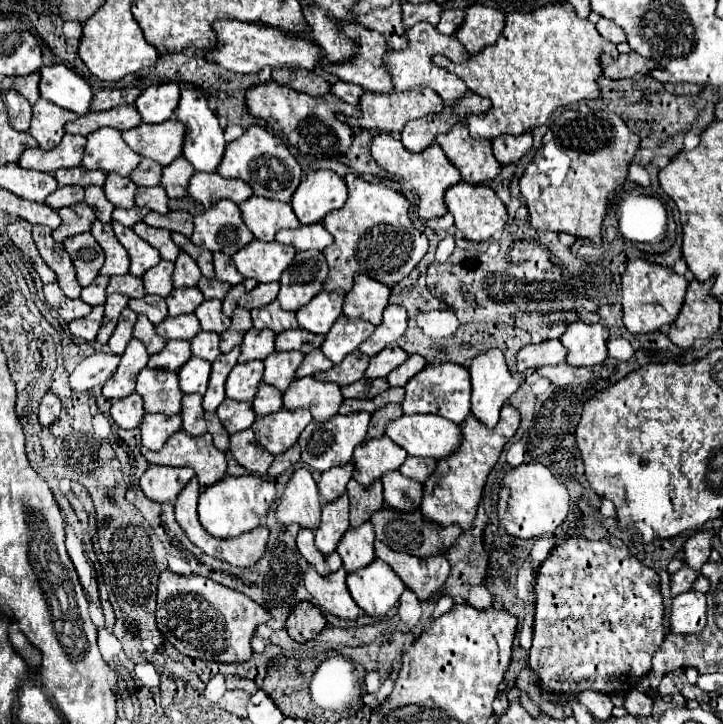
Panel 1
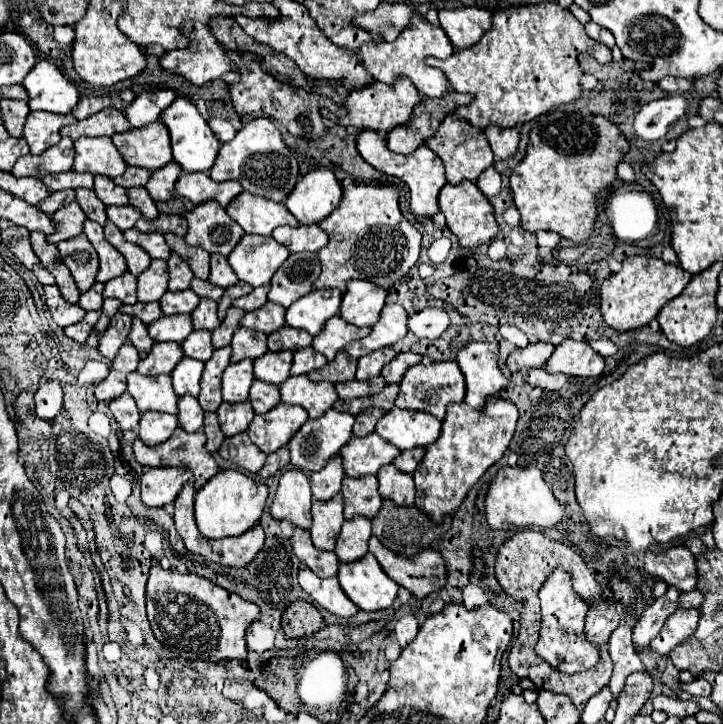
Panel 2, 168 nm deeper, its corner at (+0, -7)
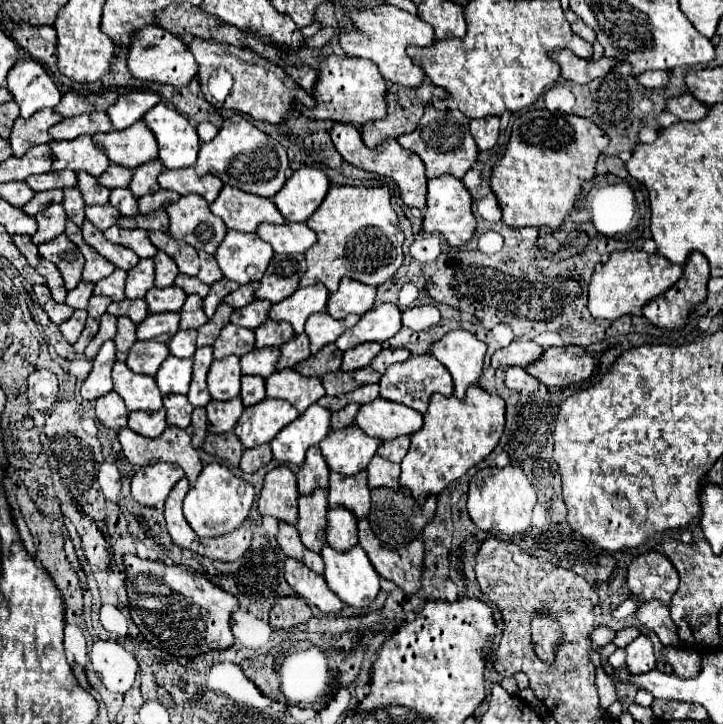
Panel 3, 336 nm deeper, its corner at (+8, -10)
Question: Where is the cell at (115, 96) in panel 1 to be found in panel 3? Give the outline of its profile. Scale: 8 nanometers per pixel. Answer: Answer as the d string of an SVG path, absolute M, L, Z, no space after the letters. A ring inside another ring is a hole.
M67 92L59 106L55 108L63 118L73 118L73 116L79 116L79 114L85 114L85 112L93 112L93 102L89 102L87 96L83 94L77 94L77 92Z

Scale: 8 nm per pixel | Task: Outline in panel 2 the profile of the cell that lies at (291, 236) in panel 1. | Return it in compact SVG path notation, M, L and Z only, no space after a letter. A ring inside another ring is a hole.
M299 225L299 227L277 227L271 235L275 241L285 245L291 253L313 251L317 253L327 245L327 235L319 225Z

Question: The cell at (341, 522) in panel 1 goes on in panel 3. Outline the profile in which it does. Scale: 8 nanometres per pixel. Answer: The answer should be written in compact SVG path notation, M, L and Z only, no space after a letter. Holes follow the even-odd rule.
M315 490L315 494L299 498L297 530L303 546L311 552L321 552L321 548L325 546L327 510L327 490Z

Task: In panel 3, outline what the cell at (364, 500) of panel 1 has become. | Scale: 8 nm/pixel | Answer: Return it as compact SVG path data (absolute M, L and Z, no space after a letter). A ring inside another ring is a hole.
M331 472L329 476L329 504L345 506L357 518L365 518L369 510L369 488L367 488L367 472L359 472L353 476L343 476Z

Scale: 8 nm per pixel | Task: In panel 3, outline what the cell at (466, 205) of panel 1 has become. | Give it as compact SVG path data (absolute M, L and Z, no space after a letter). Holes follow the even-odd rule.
M443 176L437 180L429 180L429 192L427 192L427 208L423 218L423 230L425 232L439 232L447 238L449 246L461 246L469 242L477 230L475 216L471 212L471 194L463 186L461 180Z

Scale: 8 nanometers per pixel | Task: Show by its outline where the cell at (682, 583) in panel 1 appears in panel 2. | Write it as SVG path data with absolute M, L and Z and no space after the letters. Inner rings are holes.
M669 587L667 593L659 599L655 599L641 615L641 619L637 621L637 625L633 627L633 647L639 653L641 649L645 649L651 639L661 631L663 621L677 611L677 599L679 599L679 591L675 591L675 587Z

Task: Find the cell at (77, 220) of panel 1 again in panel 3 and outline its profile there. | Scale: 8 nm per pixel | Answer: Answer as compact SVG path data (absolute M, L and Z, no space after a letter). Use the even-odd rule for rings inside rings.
M51 204L45 206L37 216L35 216L39 230L33 234L33 242L41 244L41 242L49 242L53 238L57 238L59 234L65 232L65 222L67 222L67 214L63 210L61 204Z

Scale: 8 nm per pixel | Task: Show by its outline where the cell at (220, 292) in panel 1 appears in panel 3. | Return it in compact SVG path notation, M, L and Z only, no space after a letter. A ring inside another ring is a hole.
M179 274L175 278L175 286L179 286L181 290L185 290L185 294L199 294L201 298L205 298L207 292L209 292L209 286L207 284L199 282L193 276L185 276L185 274Z

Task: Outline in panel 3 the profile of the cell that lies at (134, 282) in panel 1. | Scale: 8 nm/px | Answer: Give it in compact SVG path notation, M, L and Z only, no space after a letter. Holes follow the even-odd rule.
M117 268L111 276L99 280L95 284L95 294L109 296L113 302L121 302L121 300L125 300L125 280L127 280L127 272Z

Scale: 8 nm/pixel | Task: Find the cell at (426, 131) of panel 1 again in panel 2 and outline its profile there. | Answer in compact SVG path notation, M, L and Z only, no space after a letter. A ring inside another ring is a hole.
M395 127L395 131L391 131L387 135L387 147L395 153L411 153L415 151L415 147L419 147L425 139L421 139L419 133L411 131L409 127Z

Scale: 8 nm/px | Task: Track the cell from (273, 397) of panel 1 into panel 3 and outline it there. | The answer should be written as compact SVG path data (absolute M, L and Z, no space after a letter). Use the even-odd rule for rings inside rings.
M243 376L241 378L241 400L243 400L243 406L249 408L253 404L259 404L263 398L267 398L265 380L263 378L255 378L255 376Z

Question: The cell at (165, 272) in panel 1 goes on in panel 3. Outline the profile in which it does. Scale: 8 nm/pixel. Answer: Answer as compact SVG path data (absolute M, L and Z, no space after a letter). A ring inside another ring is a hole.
M141 260L135 268L129 270L125 296L131 300L133 298L145 298L147 290L153 288L153 278L155 278L153 260Z

